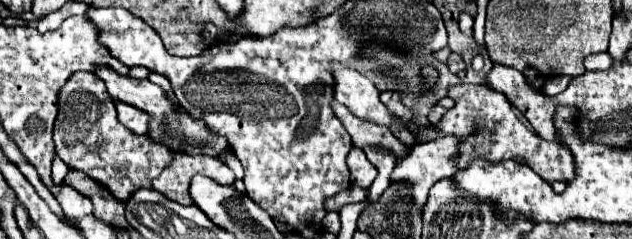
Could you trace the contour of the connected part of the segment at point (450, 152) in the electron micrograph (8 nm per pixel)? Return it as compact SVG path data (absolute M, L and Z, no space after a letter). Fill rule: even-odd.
M444 137L444 139L432 141L432 143L414 145L410 155L404 161L396 163L396 167L390 175L390 181L414 181L414 205L418 205L418 209L422 209L426 199L428 199L430 187L436 181L440 181L444 177L452 177L456 173L454 163L452 163L456 157L456 143L458 143L456 137Z

